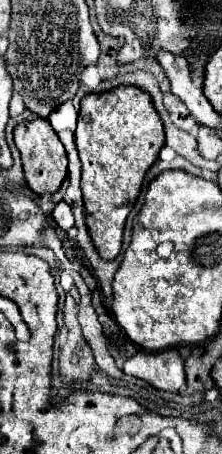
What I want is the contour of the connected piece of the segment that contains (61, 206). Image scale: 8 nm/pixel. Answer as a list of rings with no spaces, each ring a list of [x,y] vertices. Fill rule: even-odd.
[[[59,201],[59,203],[55,205],[51,217],[55,219],[55,223],[57,223],[63,231],[67,231],[67,229],[71,229],[71,227],[75,225],[75,221],[73,221],[73,213],[71,213],[71,207],[69,207],[65,201]]]

